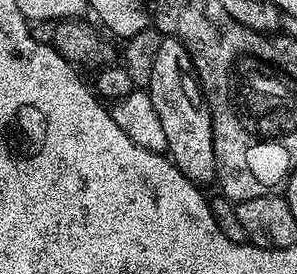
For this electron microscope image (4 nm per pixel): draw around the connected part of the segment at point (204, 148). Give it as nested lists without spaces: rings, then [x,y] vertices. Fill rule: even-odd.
[[[161,37],[154,59],[154,69],[147,86],[150,100],[158,112],[158,120],[166,131],[166,154],[194,185],[204,188],[207,182],[215,183],[216,157],[214,156],[214,136],[212,117],[208,111],[208,99],[200,88],[195,75],[196,69],[186,48],[176,38]]]

